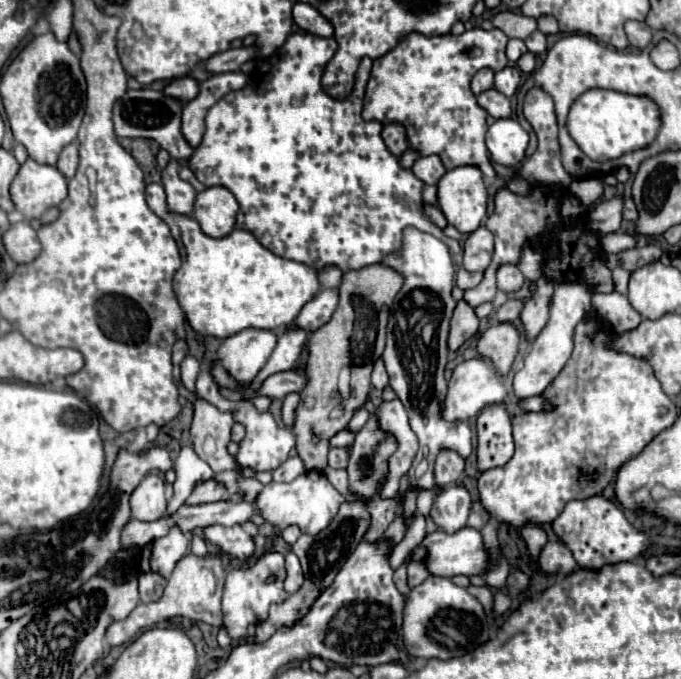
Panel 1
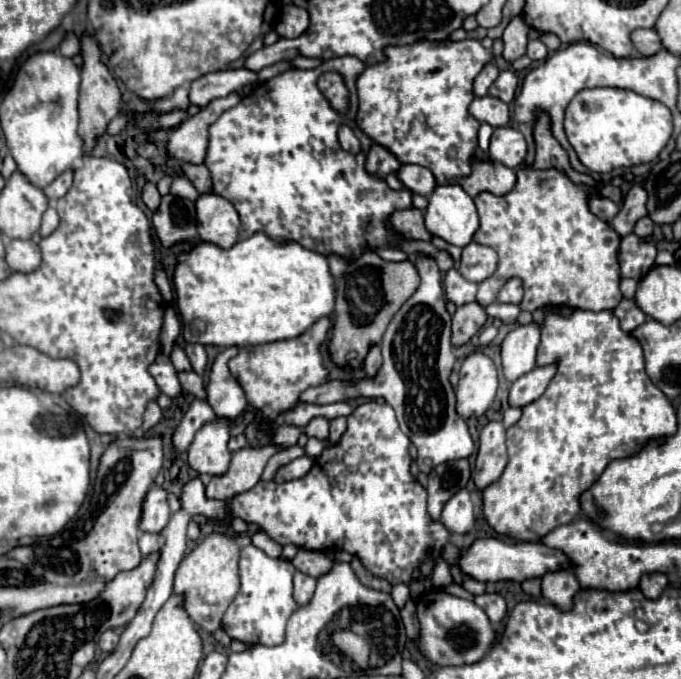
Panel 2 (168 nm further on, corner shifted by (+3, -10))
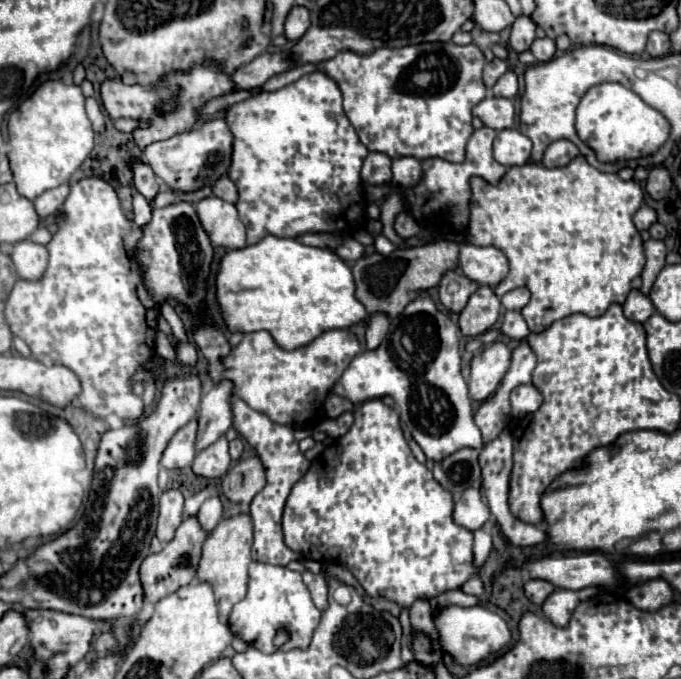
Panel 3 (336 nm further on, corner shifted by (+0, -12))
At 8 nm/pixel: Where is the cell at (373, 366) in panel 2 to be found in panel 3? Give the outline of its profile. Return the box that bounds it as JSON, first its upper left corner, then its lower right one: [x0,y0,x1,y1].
[365,314,389,350]

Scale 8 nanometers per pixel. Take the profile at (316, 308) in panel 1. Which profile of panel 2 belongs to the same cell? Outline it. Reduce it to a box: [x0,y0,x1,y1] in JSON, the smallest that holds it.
[230,318,330,420]

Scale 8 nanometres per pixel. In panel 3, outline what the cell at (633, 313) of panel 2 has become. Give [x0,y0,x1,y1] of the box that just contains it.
[623,290,655,324]

